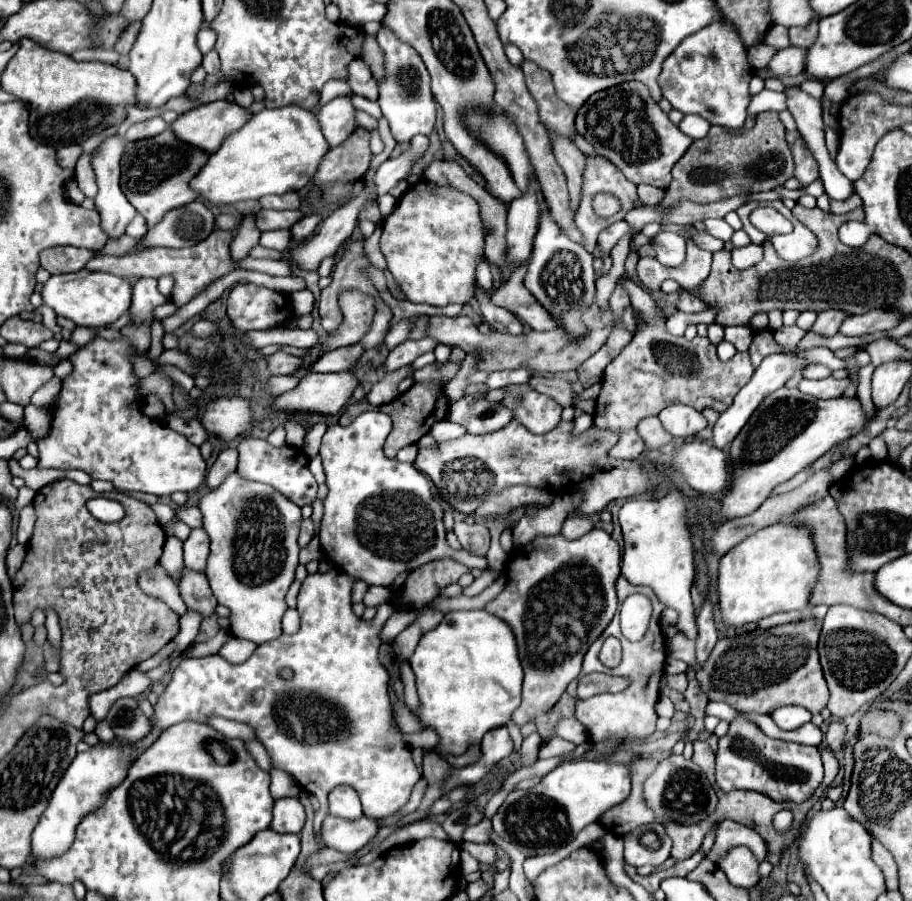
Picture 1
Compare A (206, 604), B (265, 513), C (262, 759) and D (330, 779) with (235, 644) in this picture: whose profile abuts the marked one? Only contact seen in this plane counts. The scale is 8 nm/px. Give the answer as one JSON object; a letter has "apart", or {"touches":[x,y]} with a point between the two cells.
{"A":"apart","B":{"touches":[245,639]},"C":"apart","D":{"touches":[236,663]}}

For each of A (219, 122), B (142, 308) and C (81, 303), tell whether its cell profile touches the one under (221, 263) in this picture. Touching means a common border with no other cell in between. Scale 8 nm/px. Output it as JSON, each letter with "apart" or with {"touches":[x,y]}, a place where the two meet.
{"A":"apart","B":{"touches":[149,277]},"C":{"touches":[106,272]}}

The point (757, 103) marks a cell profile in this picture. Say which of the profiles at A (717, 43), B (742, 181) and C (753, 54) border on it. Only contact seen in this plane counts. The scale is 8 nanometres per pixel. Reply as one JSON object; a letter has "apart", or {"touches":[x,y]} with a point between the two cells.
{"A":{"touches":[747,106]},"B":{"touches":[766,110]},"C":"apart"}

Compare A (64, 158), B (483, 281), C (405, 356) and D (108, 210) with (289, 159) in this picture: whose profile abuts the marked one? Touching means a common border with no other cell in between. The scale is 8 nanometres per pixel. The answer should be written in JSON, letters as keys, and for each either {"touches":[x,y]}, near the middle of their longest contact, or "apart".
{"A":"apart","B":"apart","C":"apart","D":"apart"}

